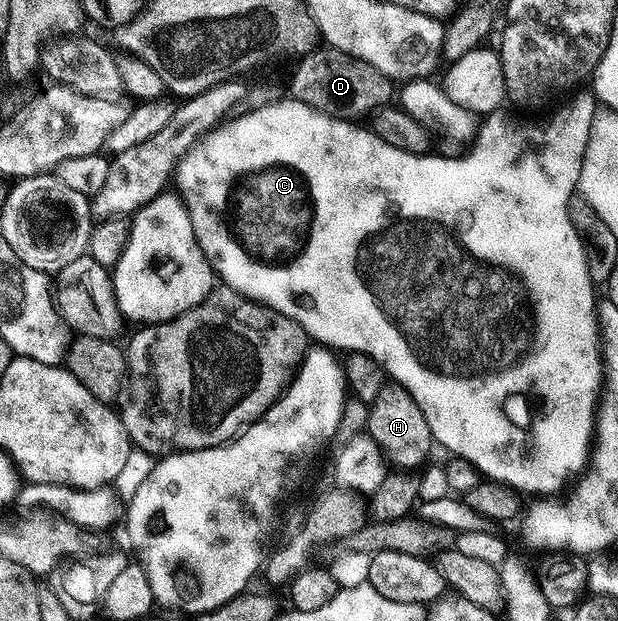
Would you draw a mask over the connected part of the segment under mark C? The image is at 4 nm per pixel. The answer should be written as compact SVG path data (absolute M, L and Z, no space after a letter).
M585 91L578 97L573 97L550 121L545 121L542 125L536 125L533 121L520 121L517 117L512 117L509 113L493 111L488 114L486 121L480 122L468 146L469 154L466 157L433 157L434 155L422 155L420 153L408 153L399 151L399 147L391 147L391 143L383 143L373 134L372 128L363 126L361 123L343 121L339 117L332 117L323 109L318 109L302 101L284 99L271 103L269 106L259 107L258 110L251 110L241 117L226 119L216 128L202 133L201 137L194 142L180 161L175 166L175 186L176 192L182 201L185 202L185 209L189 212L191 227L195 227L195 239L199 247L205 252L205 258L212 263L214 274L221 277L228 288L242 293L244 297L251 301L260 301L261 304L271 307L276 313L287 315L299 327L305 329L306 334L314 342L328 347L334 351L345 349L349 353L366 353L375 363L379 363L381 368L396 384L409 392L411 399L419 403L419 411L423 411L423 419L427 419L427 427L431 427L431 435L438 446L446 449L446 454L454 457L462 457L471 462L477 468L477 472L482 478L490 481L497 481L500 485L507 485L511 489L516 489L522 494L533 493L531 495L550 494L561 481L561 479L582 459L584 458L589 430L591 427L591 393L593 391L593 368L599 365L599 335L598 323L595 316L595 300L593 301L593 285L589 282L590 268L585 264L584 246L580 236L569 219L569 199L574 196L576 188L576 173L580 169L580 156L584 152L584 144L588 137L589 123L593 113L596 112L597 105L592 92Z

